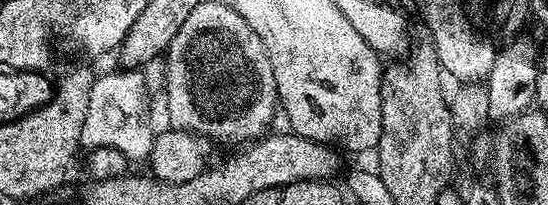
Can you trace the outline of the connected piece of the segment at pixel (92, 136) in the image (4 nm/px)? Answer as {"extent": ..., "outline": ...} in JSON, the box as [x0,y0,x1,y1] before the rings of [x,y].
{"extent":[80,71,154,162],"outline":[[[120,71],[124,73],[100,73],[97,76],[94,87],[90,91],[90,107],[86,107],[86,123],[82,123],[82,135],[80,136],[81,146],[91,151],[98,147],[110,147],[117,149],[120,153],[130,158],[133,162],[151,158],[152,138],[154,129],[148,126],[147,111],[148,89],[144,86],[143,72]]]}

